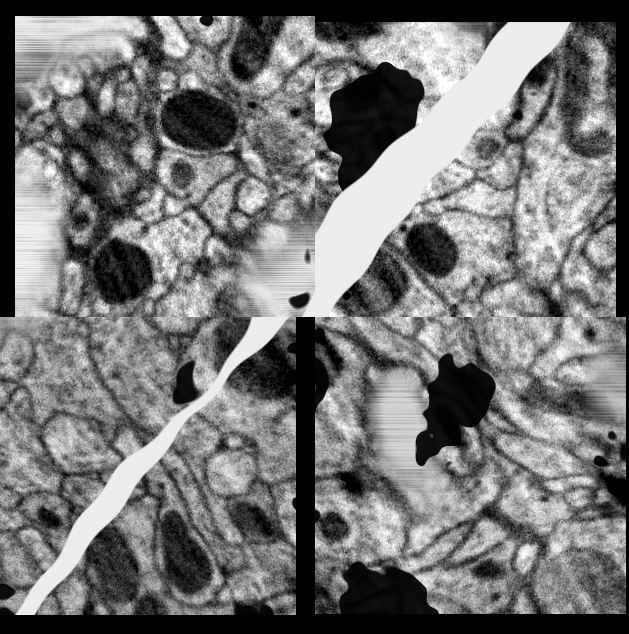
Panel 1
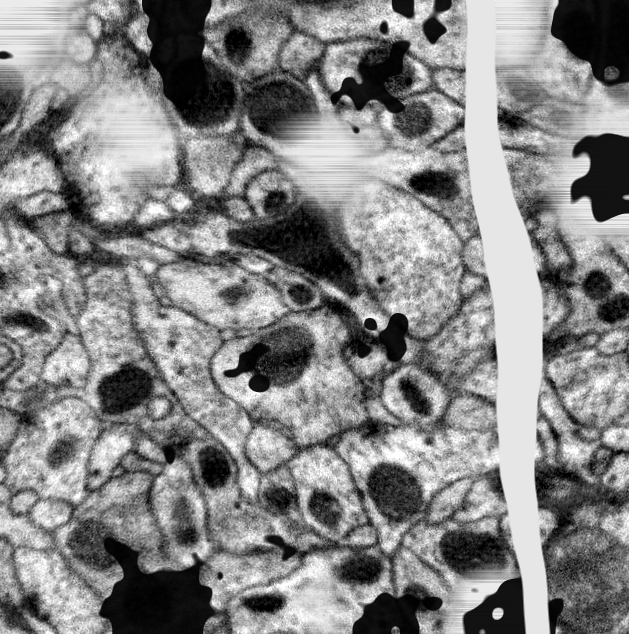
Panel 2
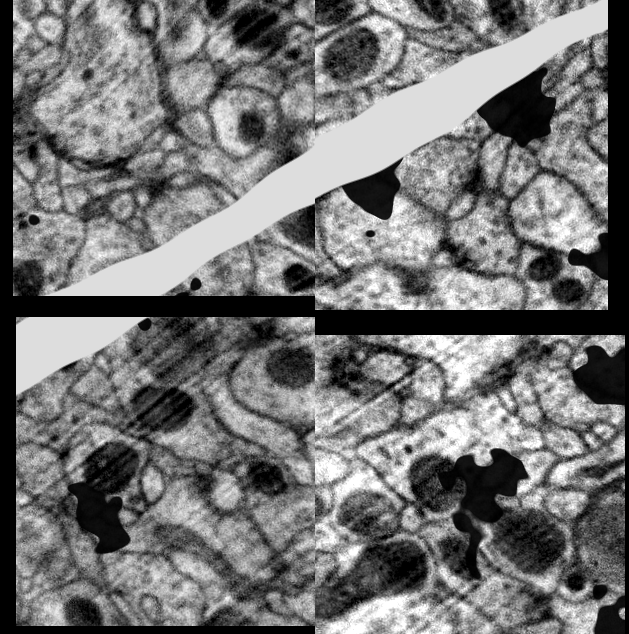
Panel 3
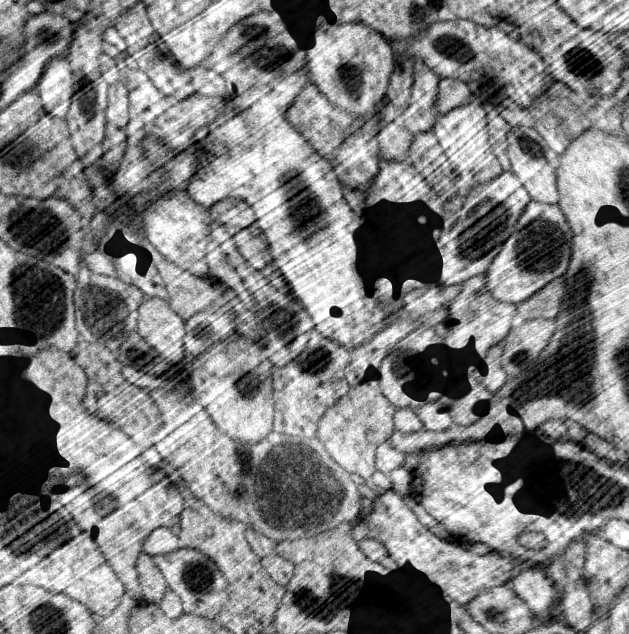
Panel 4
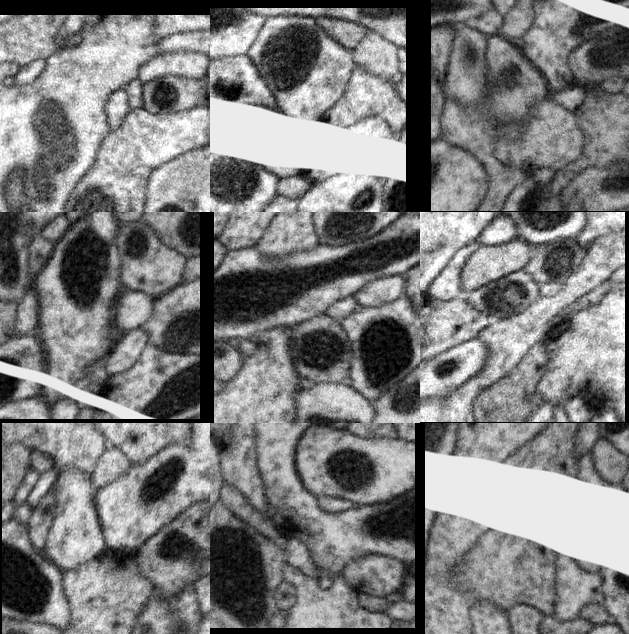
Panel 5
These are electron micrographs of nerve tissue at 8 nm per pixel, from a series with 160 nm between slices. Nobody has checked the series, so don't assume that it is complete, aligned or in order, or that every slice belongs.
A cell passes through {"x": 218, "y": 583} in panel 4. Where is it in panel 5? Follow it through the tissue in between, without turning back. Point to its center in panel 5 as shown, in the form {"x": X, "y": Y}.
{"x": 202, "y": 42}

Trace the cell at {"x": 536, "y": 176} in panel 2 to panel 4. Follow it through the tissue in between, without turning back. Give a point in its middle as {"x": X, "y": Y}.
{"x": 428, "y": 158}

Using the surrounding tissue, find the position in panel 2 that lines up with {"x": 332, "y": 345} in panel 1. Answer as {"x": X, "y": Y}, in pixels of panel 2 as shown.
{"x": 317, "y": 329}

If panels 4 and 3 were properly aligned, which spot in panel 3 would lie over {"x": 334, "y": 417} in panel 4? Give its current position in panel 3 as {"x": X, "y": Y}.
{"x": 234, "y": 272}

